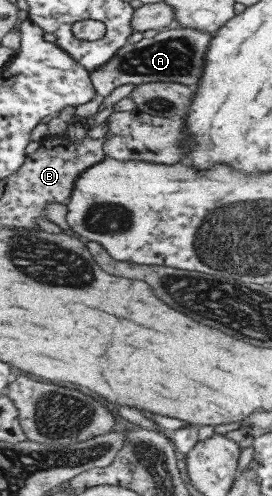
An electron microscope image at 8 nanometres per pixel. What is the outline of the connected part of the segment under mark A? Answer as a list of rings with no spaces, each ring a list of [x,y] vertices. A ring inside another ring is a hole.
[[[179,27],[160,30],[156,35],[143,38],[134,44],[126,43],[101,68],[94,69],[93,72],[89,73],[89,80],[96,94],[90,102],[76,108],[76,115],[87,118],[95,114],[97,106],[100,105],[103,98],[116,87],[125,84],[140,85],[148,82],[170,82],[190,88],[197,87],[199,78],[202,76],[205,50],[211,35],[211,33],[194,30],[193,28]]]

